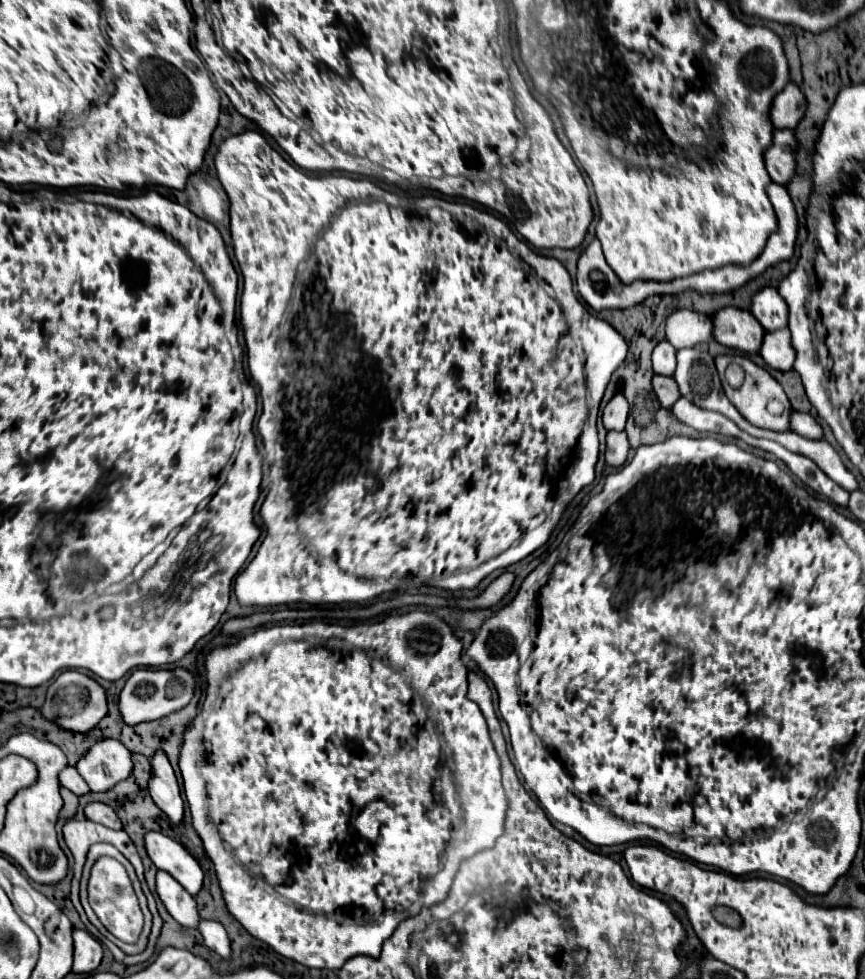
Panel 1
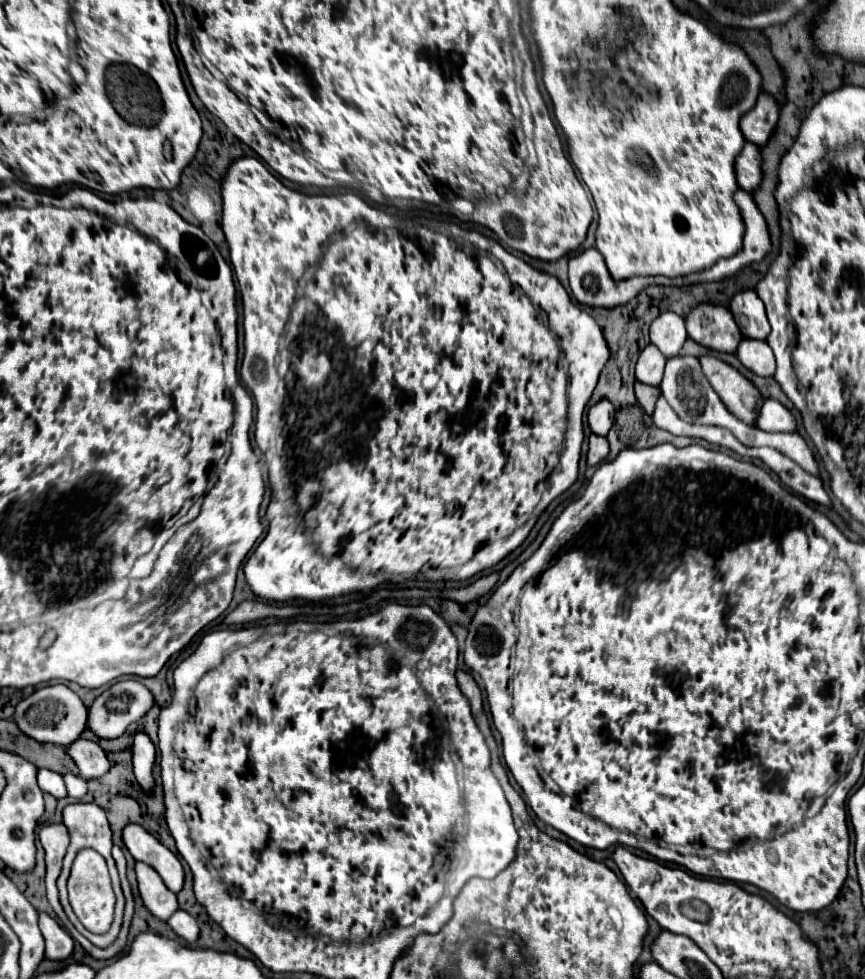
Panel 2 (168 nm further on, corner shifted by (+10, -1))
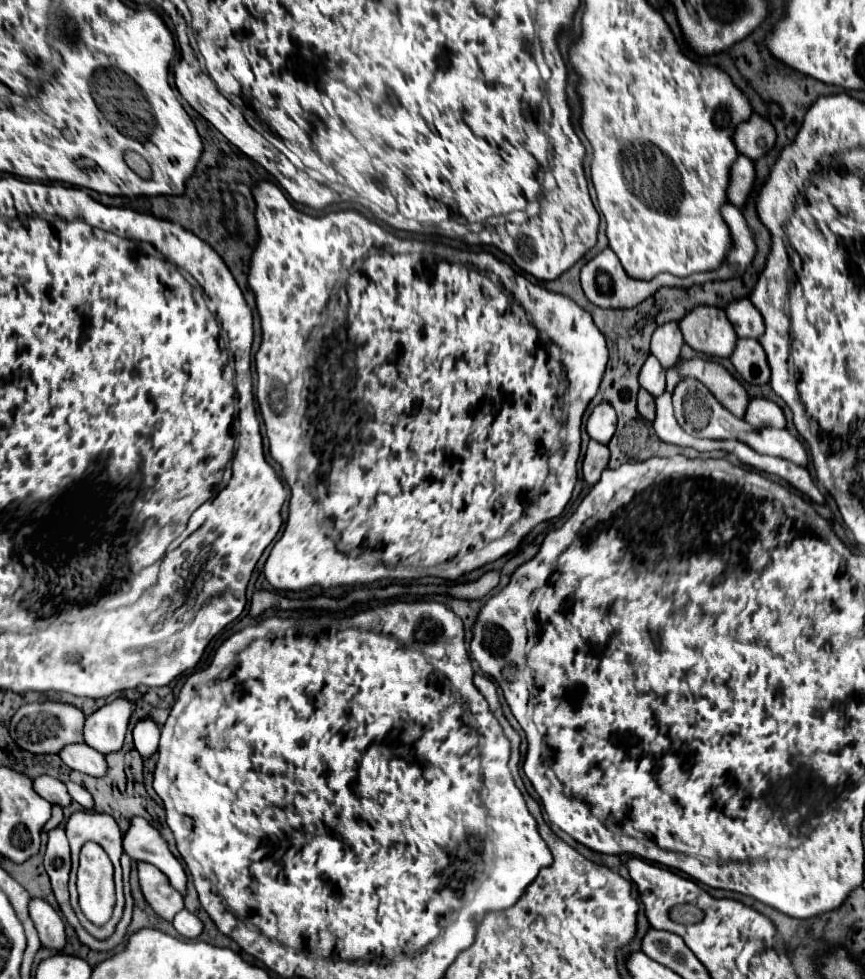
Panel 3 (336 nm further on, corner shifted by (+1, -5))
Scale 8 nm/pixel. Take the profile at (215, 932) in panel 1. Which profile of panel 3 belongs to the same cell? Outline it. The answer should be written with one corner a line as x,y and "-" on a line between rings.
180,910
174,920
172,920
174,928
178,930
178,934
182,934
184,938
198,938
202,932
202,922
196,914
190,914
188,910

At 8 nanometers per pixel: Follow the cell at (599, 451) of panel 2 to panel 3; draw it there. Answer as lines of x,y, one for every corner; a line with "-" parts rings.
590,440
588,450
586,450
586,456
584,456
584,464
582,464
584,480
586,480
588,484
596,484
596,482
600,480
602,470
608,466
608,460
610,460
610,450
608,450
608,446

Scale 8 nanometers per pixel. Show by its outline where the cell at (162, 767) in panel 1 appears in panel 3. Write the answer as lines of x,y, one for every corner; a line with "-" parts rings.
146,718
136,724
134,728
134,744
140,752
140,756
146,760
158,750
158,740
160,740
160,728
156,726
154,720

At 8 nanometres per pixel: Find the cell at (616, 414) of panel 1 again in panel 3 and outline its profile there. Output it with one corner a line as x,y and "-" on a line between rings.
606,402
598,404
586,422
586,430
592,440
608,444
616,432
616,410

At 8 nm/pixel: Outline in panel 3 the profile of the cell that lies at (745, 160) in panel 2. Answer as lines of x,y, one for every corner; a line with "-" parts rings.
738,156
738,160
734,162
732,170
730,170
730,186
728,186
728,202
736,204
736,206
744,206
748,194
754,188
754,180
756,180
756,168
754,162
750,162
750,158
742,158

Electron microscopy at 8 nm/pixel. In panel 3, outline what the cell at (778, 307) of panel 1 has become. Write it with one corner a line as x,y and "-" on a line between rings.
748,298
730,302
726,306
726,314
728,314
728,320
732,322
738,338
758,340
766,330
764,322
762,322
762,314
758,314
758,308

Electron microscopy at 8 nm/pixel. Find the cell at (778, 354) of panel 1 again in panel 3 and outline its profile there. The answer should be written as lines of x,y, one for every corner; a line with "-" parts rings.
738,340
734,354
730,356
734,368
740,376
750,384
768,384
770,382
770,366
766,362
766,352
758,340

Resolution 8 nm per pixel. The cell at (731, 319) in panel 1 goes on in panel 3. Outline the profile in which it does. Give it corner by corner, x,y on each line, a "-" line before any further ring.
696,306
680,320
680,330
688,346
706,356
730,358
738,336
722,308

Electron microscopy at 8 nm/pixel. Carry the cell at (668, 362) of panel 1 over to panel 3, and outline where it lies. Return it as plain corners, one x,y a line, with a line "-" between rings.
652,354
648,356
648,360
640,370
640,386
646,388
652,396
660,396
666,390
666,370

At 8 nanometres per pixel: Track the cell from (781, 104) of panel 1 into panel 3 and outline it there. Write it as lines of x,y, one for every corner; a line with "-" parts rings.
752,114
750,120
736,126
734,142
736,142
736,148
740,154
744,154
752,160
760,160
768,150
774,148
776,130
766,118

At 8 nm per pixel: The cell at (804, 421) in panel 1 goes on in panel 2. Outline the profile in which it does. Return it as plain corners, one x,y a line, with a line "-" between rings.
767,398
757,412
755,426
761,430
767,430
767,432
793,432
795,420
781,402

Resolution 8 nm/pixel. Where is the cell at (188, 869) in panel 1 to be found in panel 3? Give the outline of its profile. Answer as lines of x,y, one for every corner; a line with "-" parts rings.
138,816
132,820
128,832
124,834
124,852
136,862
154,864
158,870
162,870
168,876
170,884
182,896
186,894
186,882
188,882
186,870
174,858
160,832
144,818

